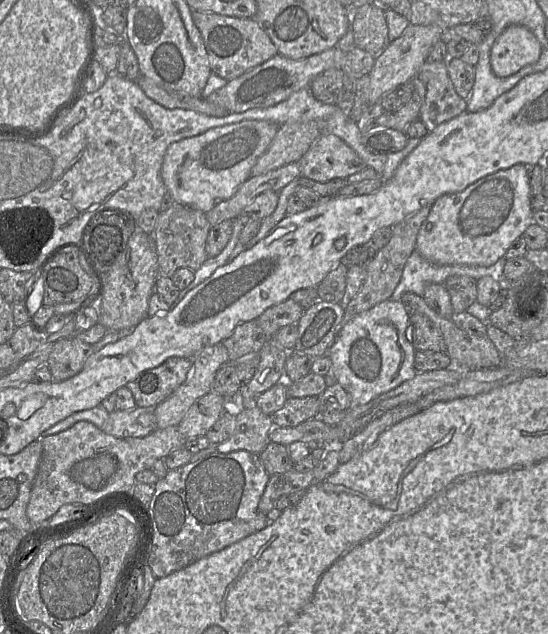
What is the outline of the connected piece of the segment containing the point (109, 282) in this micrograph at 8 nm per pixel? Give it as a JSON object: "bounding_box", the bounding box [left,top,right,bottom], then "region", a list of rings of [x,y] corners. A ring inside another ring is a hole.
{"bounding_box":[97,229,159,331],"region":[[[136,229],[130,236],[124,251],[104,278],[104,293],[97,305],[99,321],[108,331],[132,331],[148,316],[149,300],[155,291],[155,282],[159,277],[158,256],[152,234]]]}

